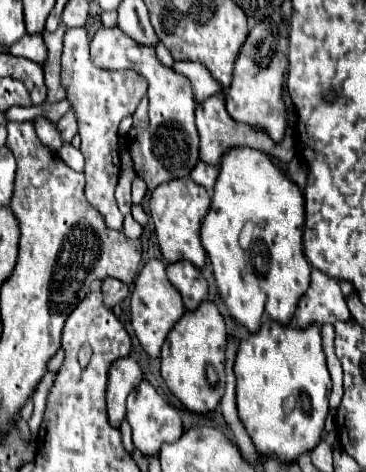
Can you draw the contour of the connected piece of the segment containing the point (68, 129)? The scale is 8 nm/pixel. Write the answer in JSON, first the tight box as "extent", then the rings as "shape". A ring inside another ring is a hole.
{"extent":[57,109,77,143],"shape":[[[69,109],[69,111],[61,117],[61,121],[57,123],[57,129],[59,129],[59,133],[61,133],[61,137],[63,137],[65,143],[69,143],[69,141],[73,139],[73,135],[77,133],[77,117],[75,117],[73,109]]]}

